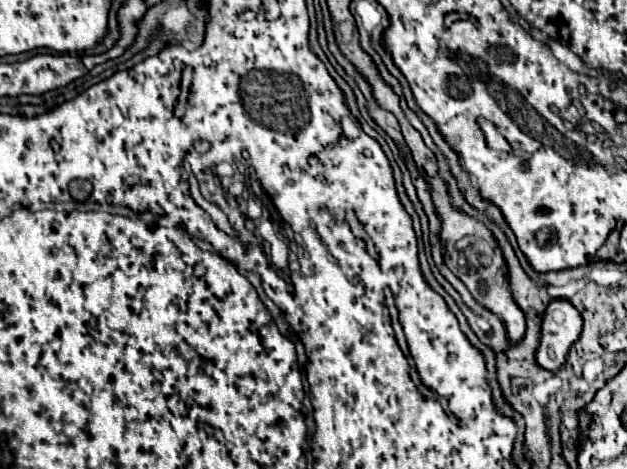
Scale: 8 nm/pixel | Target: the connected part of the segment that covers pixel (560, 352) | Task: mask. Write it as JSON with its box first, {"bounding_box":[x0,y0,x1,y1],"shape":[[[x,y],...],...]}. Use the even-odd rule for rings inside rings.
{"bounding_box":[536,300,582,372],"shape":[[[552,300],[546,308],[542,338],[536,360],[542,368],[550,372],[558,372],[570,352],[570,346],[582,334],[582,314],[568,300]]]}

